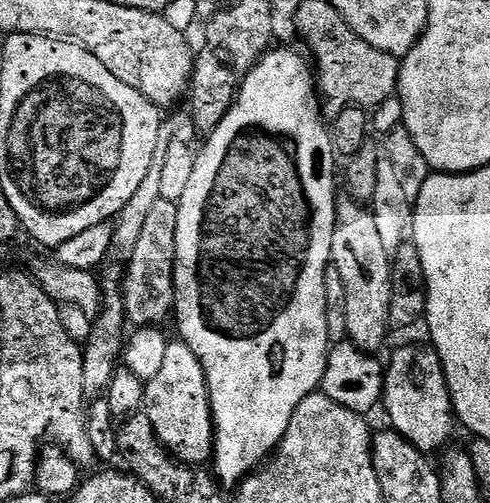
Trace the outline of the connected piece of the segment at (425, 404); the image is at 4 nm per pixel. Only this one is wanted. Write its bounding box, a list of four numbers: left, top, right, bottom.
[383,345,456,453]

